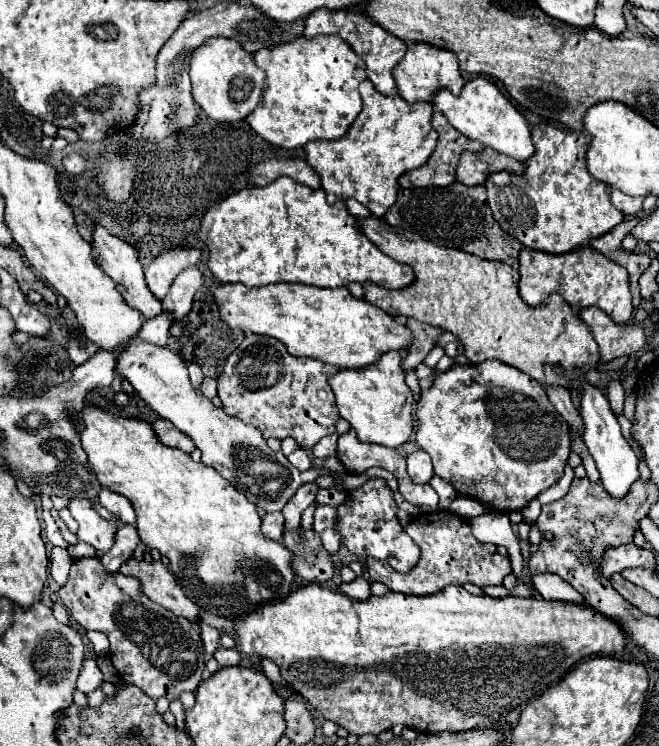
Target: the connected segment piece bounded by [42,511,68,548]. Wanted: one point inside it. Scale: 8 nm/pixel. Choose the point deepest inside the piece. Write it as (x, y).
(53, 535)

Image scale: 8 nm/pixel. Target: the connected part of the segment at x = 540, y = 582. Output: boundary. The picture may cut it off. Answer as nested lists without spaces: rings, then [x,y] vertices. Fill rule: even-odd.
[[[540,573],[538,577],[534,575],[532,583],[534,583],[534,589],[546,601],[564,601],[564,603],[576,603],[576,605],[586,603],[584,597],[574,587],[570,587],[564,579],[560,579],[554,573]]]

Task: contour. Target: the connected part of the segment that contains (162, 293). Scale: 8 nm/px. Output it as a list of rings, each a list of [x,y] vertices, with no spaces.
[[[176,249],[176,251],[164,251],[164,255],[158,255],[146,269],[148,277],[148,289],[152,295],[162,301],[174,283],[176,275],[184,271],[186,267],[196,265],[200,259],[198,249]]]

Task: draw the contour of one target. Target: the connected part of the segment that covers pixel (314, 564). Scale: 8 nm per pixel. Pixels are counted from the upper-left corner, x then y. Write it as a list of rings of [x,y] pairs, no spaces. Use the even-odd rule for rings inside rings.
[[[296,529],[284,533],[284,545],[292,551],[292,571],[304,581],[326,583],[334,575],[334,565],[320,543],[320,535],[314,529]]]

